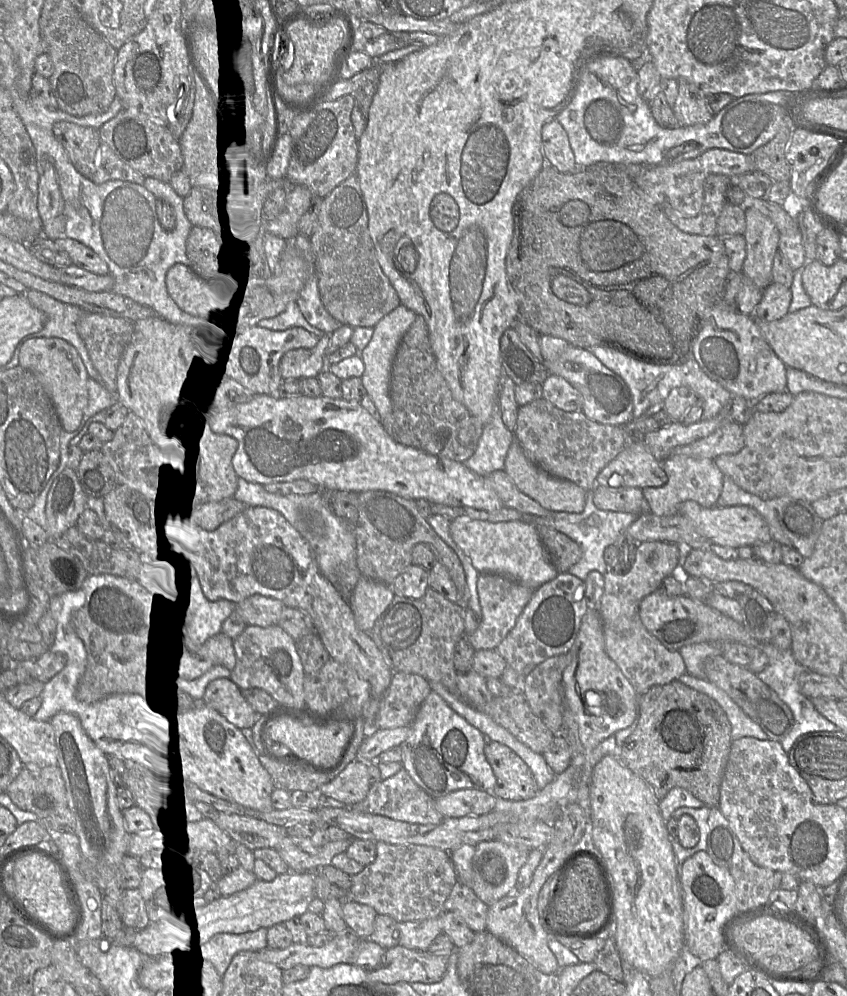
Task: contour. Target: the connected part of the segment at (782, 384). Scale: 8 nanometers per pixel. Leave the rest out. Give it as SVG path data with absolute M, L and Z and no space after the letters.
M717 303L706 318L694 344L693 356L702 370L732 396L756 402L766 394L786 391L786 365L762 335L756 319Z

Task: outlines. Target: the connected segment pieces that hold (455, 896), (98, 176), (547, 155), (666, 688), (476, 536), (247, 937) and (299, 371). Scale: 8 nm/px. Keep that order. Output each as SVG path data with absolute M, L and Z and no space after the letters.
M458 880L444 903L444 912L448 911L458 913L474 933L486 930L488 906Z
M100 143L97 150L95 166L96 172L91 179L95 184L102 184L109 180L144 184L146 178L119 159L110 147L104 143Z
M557 119L546 122L542 128L542 150L546 165L562 173L577 169L567 132Z
M679 680L656 685L638 698L638 723L614 756L652 789L658 801L675 787L687 790L704 806L719 807L720 786L728 762L731 724L721 706L708 695L690 688Z
M456 518L451 520L450 535L479 573L500 574L532 590L552 581L559 574L549 558L536 526L529 521L491 523Z
M259 927L244 933L212 932L208 937L203 937L186 948L185 957L207 956L218 969L221 979L221 975L237 953L257 952L267 947L267 929Z
M325 333L313 348L298 348L286 352L279 364L283 380L317 377L327 367L325 351L329 341L330 335Z

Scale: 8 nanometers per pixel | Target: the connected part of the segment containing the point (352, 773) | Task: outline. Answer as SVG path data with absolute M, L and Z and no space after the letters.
M350 762L334 779L321 785L318 791L351 807L365 799L371 787L368 763Z

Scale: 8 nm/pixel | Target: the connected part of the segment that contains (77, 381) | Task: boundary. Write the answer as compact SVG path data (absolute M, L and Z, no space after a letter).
M35 338L21 347L19 365L32 372L51 399L66 432L77 430L88 405L88 372L74 346L61 338Z

